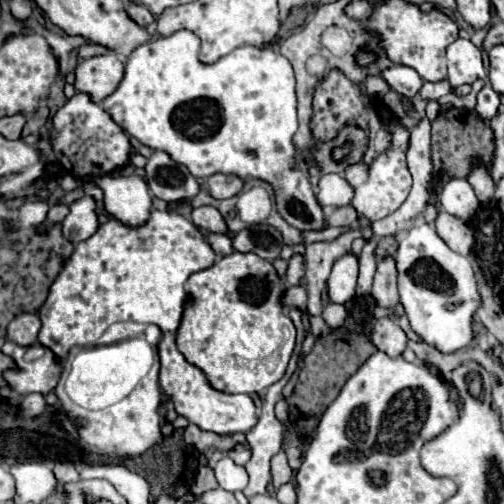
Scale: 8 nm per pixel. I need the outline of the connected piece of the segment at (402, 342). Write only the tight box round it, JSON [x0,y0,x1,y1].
[371,318,407,356]

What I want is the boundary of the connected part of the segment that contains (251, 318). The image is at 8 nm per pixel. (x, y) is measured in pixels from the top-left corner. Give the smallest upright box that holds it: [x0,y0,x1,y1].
[177,252,295,394]

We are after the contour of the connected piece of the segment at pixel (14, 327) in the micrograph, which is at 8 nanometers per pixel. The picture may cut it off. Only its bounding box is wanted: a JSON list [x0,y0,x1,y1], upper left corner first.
[7,314,39,346]

